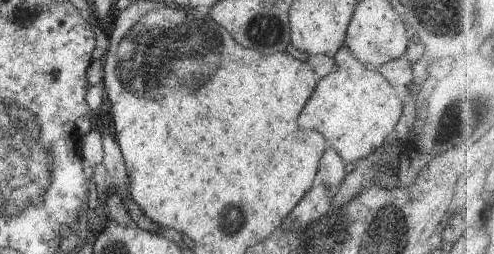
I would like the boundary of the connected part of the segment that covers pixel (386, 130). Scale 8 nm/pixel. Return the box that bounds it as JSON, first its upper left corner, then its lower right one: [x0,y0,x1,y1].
[297,45,403,163]

